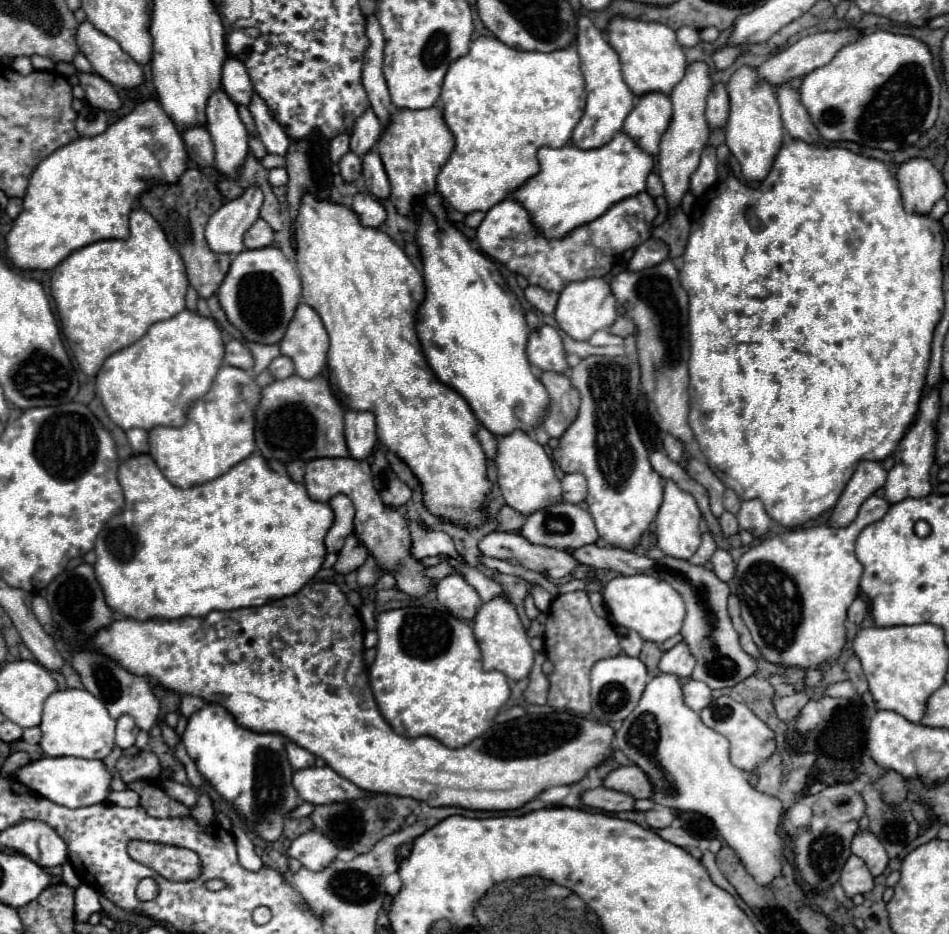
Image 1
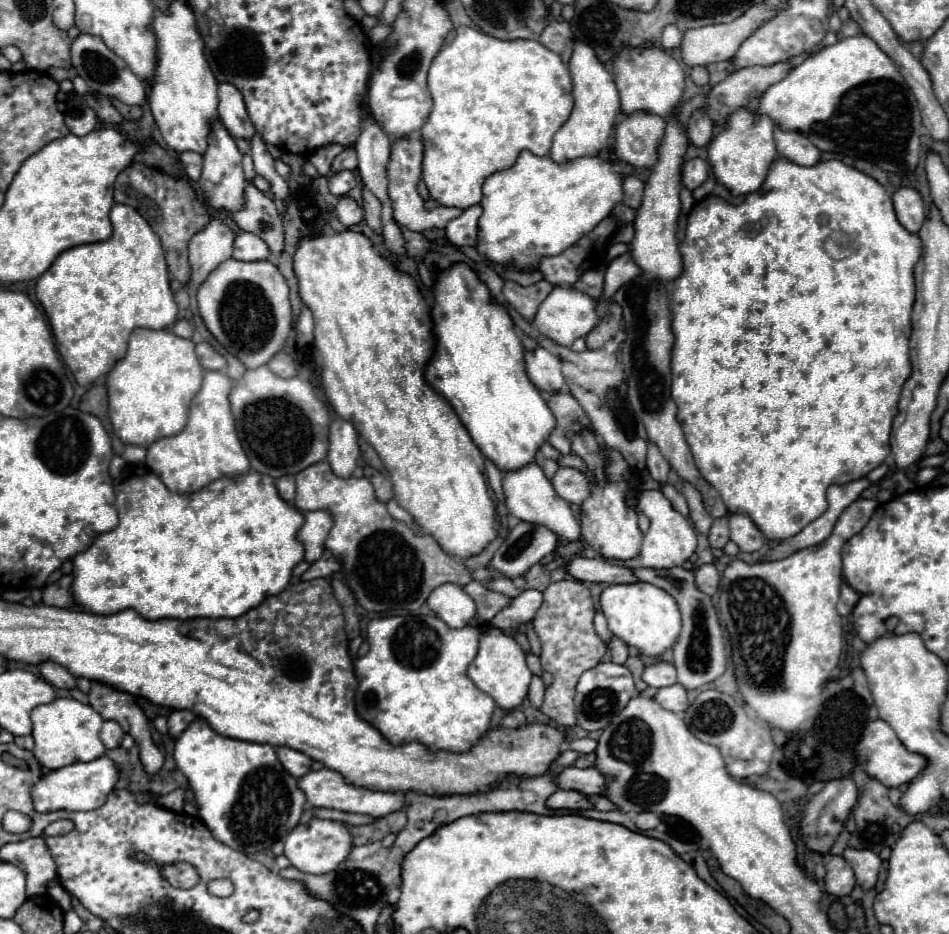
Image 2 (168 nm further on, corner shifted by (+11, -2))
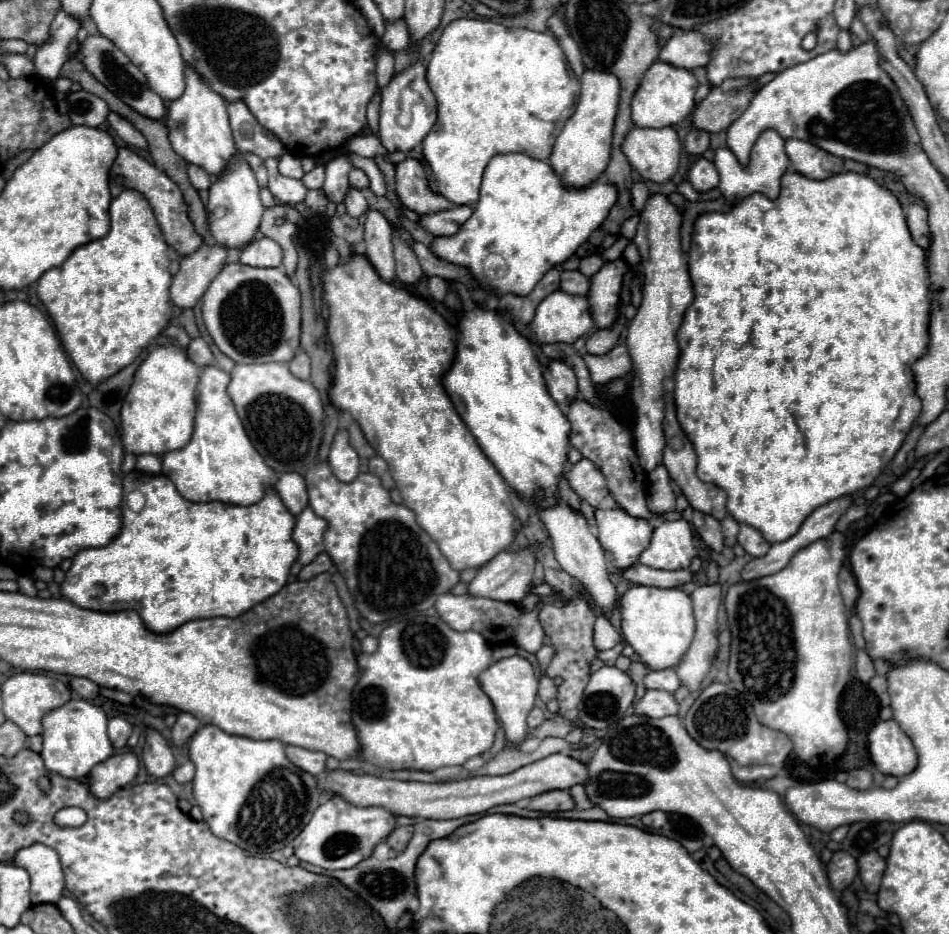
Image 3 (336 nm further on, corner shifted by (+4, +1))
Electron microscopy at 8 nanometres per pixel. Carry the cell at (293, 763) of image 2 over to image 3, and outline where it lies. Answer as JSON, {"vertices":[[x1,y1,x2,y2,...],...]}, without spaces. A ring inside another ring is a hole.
{"vertices":[[288,745,286,755,296,767,302,767,302,771,306,771,310,775,320,775,324,771,326,755,320,753,320,751,308,751,308,749,302,749,302,747]]}

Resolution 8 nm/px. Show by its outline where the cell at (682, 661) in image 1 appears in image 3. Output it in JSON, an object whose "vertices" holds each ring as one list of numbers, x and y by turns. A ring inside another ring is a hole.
{"vertices":[[662,669,662,671,650,671,644,679,644,685,648,689,664,689,664,691,674,693,682,683,674,669]]}

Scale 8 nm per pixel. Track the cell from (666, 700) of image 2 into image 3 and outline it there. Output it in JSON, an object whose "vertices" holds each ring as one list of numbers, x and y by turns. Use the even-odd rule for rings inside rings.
{"vertices":[[646,691,646,695,636,703,636,713,648,717,678,715,678,711,680,711,680,703,676,701,674,693,668,691]]}

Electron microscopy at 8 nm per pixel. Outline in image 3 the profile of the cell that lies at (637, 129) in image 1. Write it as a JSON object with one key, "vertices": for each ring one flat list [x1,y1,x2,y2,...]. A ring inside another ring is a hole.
{"vertices":[[632,127,622,143,630,165,654,183,672,179,680,161,680,139,674,127]]}

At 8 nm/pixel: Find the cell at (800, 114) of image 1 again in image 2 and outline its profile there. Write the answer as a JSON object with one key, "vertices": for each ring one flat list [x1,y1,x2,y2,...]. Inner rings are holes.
{"vertices":[[775,128,775,144,777,144,779,156,787,158,793,164,809,168,821,160,821,152,797,132,783,132]]}

